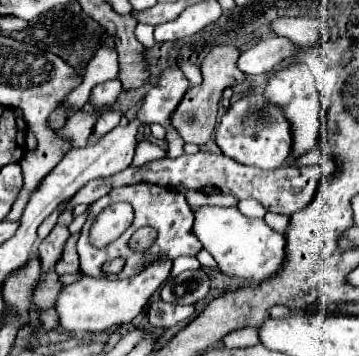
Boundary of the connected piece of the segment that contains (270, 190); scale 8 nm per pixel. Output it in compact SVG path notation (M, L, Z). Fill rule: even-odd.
M198 152L198 154L182 154L180 158L164 158L164 160L154 160L142 168L126 168L110 178L98 178L88 182L82 190L78 190L64 206L64 210L74 208L76 204L92 204L96 198L102 198L106 192L112 188L124 186L124 184L138 184L138 182L150 182L158 186L170 186L176 188L178 184L184 184L192 190L206 192L206 194L232 194L238 200L242 198L256 198L262 202L264 208L270 212L278 214L288 214L292 216L294 212L302 210L308 206L316 194L316 188L322 180L322 170L320 166L306 166L306 168L296 168L296 166L280 166L276 170L262 170L254 166L246 166L240 162L234 162L226 158L224 154L210 154L210 152Z

